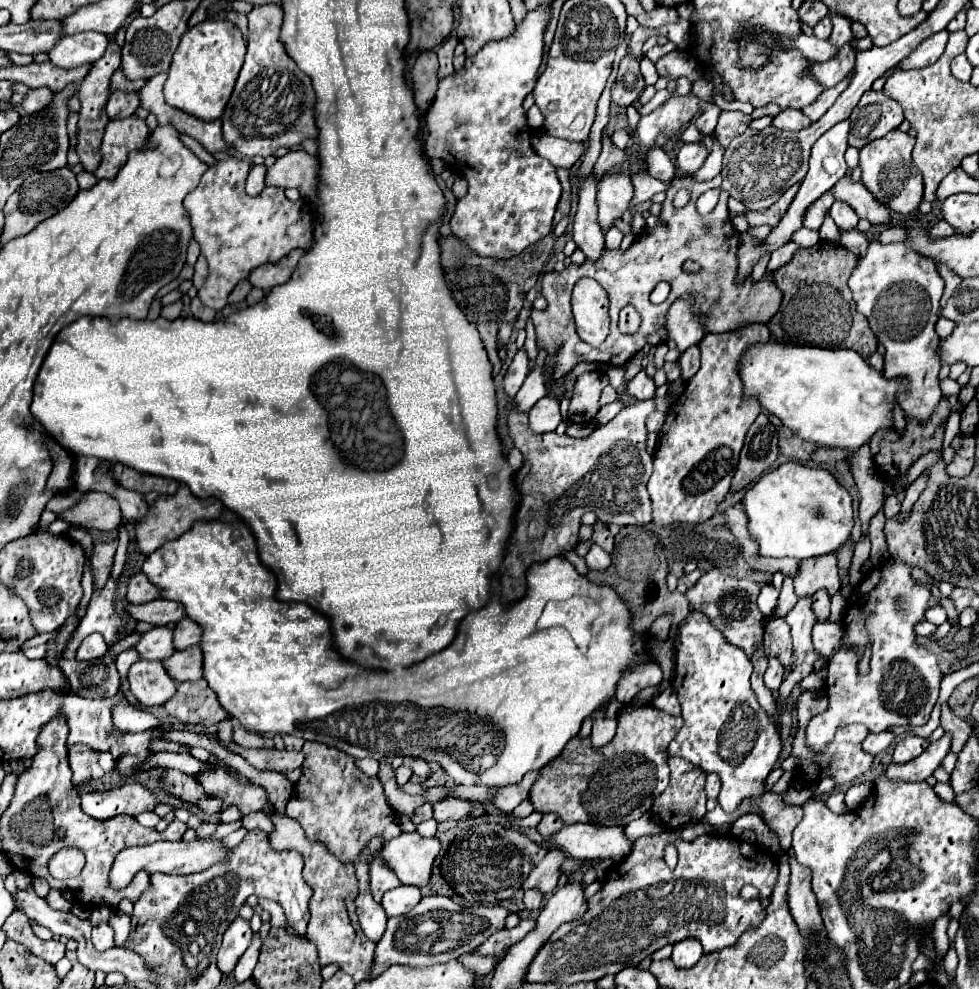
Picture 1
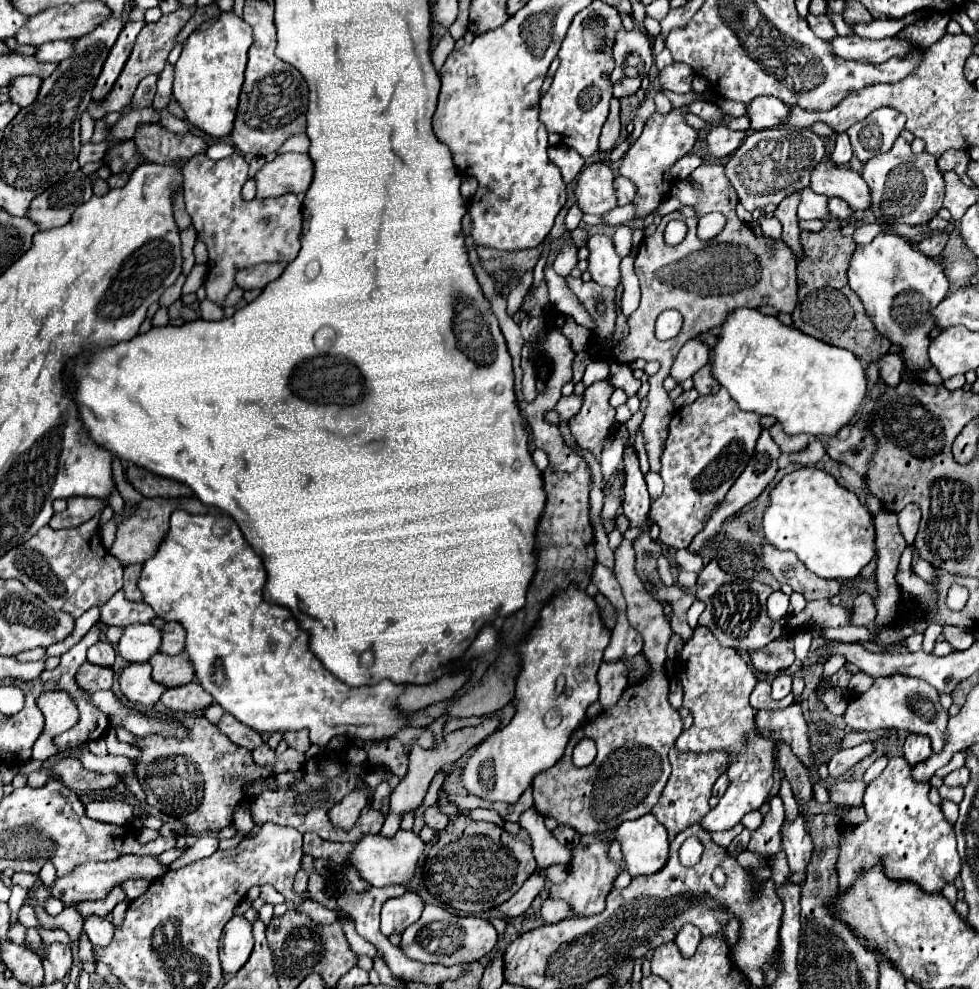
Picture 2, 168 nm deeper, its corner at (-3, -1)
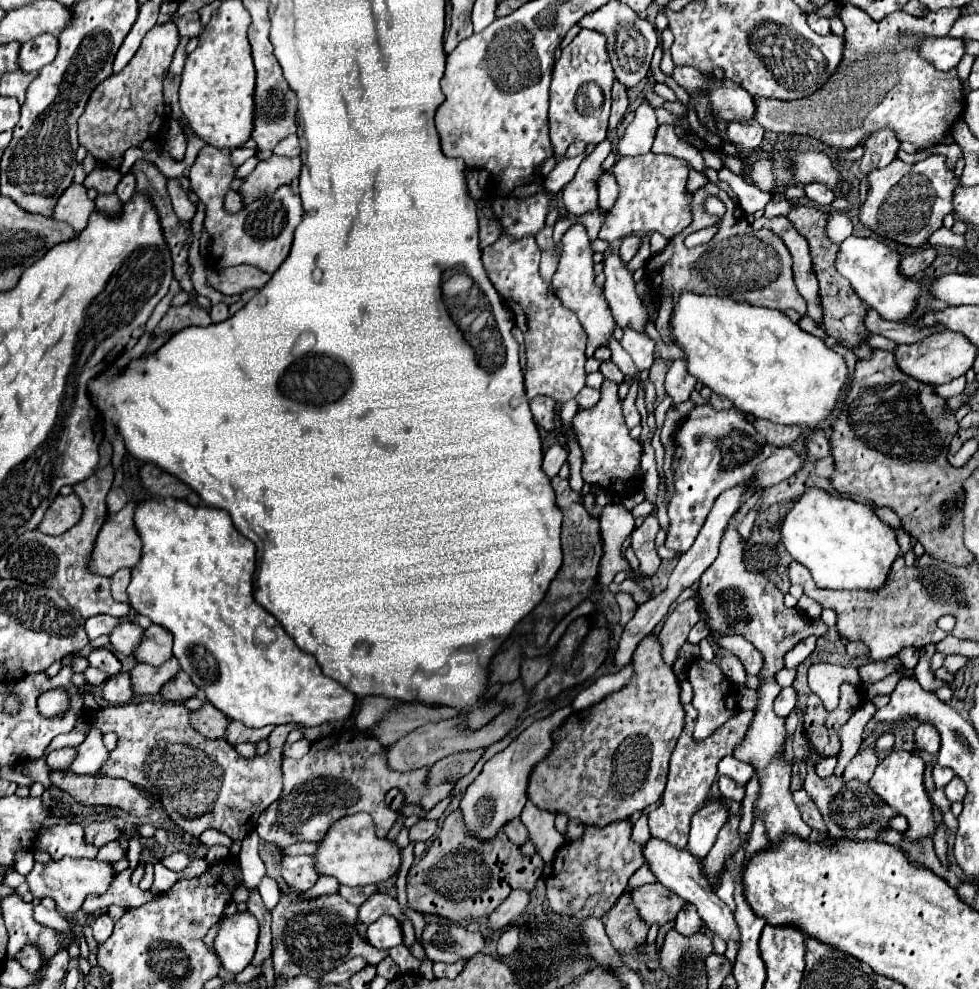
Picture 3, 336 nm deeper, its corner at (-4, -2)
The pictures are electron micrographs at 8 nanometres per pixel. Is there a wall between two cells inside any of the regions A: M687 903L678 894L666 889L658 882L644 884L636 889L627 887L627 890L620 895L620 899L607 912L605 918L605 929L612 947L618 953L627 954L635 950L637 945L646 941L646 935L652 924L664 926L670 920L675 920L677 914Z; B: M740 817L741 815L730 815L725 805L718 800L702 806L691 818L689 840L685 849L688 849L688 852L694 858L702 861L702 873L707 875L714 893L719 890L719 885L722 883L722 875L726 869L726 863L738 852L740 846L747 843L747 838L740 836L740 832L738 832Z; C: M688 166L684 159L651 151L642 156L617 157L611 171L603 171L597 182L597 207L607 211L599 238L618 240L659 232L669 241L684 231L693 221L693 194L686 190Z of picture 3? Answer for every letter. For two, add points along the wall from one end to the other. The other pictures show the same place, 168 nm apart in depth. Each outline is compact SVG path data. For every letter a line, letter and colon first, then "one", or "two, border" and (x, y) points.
A: two, border (633, 889), (630, 893), (632, 903), (638, 910), (639, 915), (649, 925)
B: two, border (729, 814), (715, 837), (702, 860)
C: two, border (611, 171), (615, 177), (618, 192), (611, 208), (607, 211)

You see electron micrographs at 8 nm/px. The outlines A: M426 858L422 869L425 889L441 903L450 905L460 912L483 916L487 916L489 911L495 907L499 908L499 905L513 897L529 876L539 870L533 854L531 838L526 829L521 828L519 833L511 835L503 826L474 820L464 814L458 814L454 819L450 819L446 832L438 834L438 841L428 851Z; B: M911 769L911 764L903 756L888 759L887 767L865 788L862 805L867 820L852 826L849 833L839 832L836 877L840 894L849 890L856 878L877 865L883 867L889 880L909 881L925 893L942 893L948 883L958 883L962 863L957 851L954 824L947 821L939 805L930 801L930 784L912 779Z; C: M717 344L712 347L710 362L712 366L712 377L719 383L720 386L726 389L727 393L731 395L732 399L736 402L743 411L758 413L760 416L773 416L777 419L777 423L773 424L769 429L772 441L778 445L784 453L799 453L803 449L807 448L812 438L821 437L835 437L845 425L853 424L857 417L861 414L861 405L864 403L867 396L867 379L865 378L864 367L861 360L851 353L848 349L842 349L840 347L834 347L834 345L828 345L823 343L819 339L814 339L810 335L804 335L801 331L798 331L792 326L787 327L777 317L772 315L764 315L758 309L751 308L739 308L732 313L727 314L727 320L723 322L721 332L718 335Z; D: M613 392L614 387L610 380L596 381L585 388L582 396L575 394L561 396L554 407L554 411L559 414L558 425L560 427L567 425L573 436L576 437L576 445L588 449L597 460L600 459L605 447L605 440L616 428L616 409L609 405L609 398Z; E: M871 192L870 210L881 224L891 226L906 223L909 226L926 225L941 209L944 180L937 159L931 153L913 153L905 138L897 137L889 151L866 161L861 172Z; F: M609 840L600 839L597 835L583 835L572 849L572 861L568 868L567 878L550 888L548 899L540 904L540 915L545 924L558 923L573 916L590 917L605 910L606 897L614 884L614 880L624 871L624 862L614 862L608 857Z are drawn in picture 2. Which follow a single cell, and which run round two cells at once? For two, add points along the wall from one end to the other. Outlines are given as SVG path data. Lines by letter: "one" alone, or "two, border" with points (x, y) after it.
A: one
B: one
C: two, border (778, 421), (788, 434), (803, 433), (811, 438)
D: two, border (582, 396), (578, 411), (567, 424)
E: one
F: two, border (549, 898), (563, 900), (574, 915)

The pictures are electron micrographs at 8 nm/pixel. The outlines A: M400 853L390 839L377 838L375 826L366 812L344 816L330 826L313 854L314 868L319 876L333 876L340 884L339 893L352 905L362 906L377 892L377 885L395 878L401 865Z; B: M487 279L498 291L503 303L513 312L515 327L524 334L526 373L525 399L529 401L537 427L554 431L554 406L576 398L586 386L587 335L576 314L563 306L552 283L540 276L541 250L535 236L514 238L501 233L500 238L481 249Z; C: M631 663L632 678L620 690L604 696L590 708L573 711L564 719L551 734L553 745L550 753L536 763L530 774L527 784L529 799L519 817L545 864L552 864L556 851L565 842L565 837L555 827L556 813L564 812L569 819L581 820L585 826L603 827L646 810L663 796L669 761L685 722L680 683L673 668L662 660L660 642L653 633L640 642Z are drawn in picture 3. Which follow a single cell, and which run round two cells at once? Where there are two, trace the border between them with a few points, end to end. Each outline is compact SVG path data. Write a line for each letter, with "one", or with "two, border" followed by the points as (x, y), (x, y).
A: two, border (340, 885), (358, 886), (376, 885)
B: two, border (528, 400), (542, 394), (551, 397), (556, 402)
C: two, border (528, 799), (539, 807), (555, 813)

